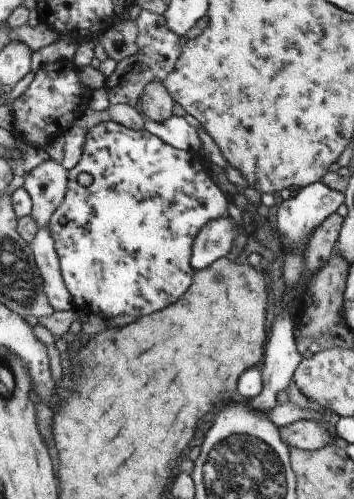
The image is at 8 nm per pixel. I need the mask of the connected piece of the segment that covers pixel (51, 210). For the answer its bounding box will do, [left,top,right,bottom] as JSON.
[23,160,69,227]

